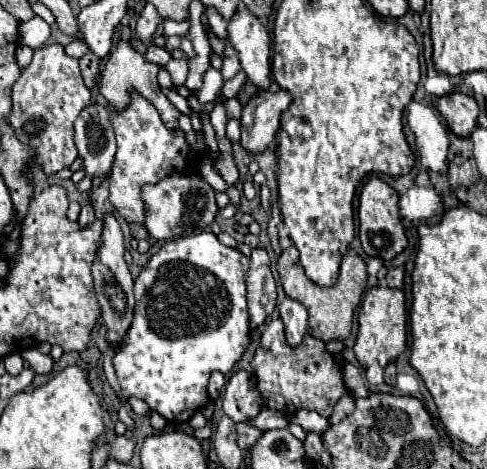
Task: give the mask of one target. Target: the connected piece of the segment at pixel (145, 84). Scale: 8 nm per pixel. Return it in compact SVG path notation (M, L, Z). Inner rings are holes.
M118 40L112 48L112 52L108 54L108 62L100 74L100 94L106 98L106 102L114 108L114 110L120 110L120 108L126 108L128 106L128 90L130 88L136 88L144 98L152 100L152 104L158 108L164 124L168 124L168 128L172 128L172 124L178 124L178 110L174 108L174 104L162 94L162 88L158 84L158 72L160 70L166 70L170 74L172 80L186 80L188 76L188 62L186 60L170 60L166 66L160 66L160 64L154 64L154 62L148 62L144 58L142 52L134 50L134 46L126 40Z

